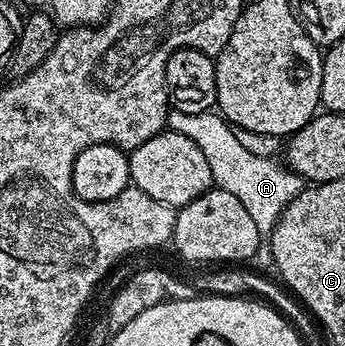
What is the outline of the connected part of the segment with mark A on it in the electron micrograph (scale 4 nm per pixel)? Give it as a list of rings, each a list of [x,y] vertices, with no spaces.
[[[170,108],[168,116],[168,128],[172,132],[179,135],[187,135],[187,139],[191,139],[191,143],[195,143],[195,147],[199,147],[199,151],[203,151],[203,156],[207,159],[207,167],[211,167],[211,179],[216,188],[227,191],[227,195],[235,196],[239,203],[247,210],[247,215],[255,222],[255,227],[263,235],[272,233],[275,223],[278,221],[279,215],[285,209],[287,203],[301,193],[303,182],[297,173],[291,172],[280,162],[275,163],[271,159],[267,159],[257,153],[251,153],[250,149],[239,139],[238,130],[230,125],[220,112],[210,111],[207,113],[196,113],[195,115],[187,115],[187,111],[179,111]]]

